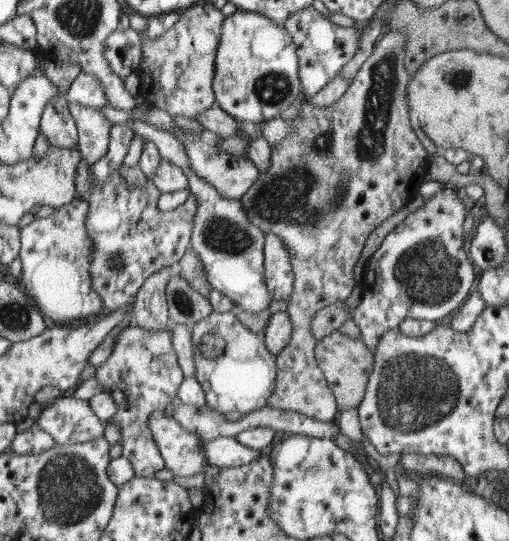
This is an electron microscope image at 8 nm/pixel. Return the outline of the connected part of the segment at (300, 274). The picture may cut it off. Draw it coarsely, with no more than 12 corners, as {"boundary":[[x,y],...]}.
{"boundary":[[405,34],[307,99],[241,196],[294,273],[266,407],[331,421],[311,319],[415,199]]}

